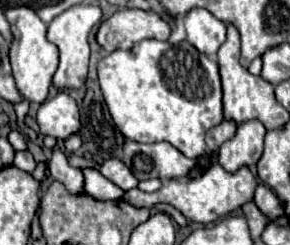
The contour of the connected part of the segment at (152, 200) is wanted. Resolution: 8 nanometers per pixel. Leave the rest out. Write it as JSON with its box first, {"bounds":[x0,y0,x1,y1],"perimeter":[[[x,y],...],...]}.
{"bounds":[123,163,257,223],"perimeter":[[[215,163],[201,177],[191,179],[187,183],[179,183],[179,179],[169,179],[155,193],[143,193],[139,189],[131,189],[131,191],[125,191],[123,199],[133,207],[147,207],[147,209],[153,209],[159,203],[169,203],[177,211],[181,211],[185,215],[185,219],[189,219],[189,221],[213,223],[219,217],[225,217],[225,215],[233,213],[235,209],[243,207],[245,203],[249,203],[253,199],[255,187],[257,187],[257,181],[247,167],[241,167],[237,173],[227,173],[221,165]]]}

